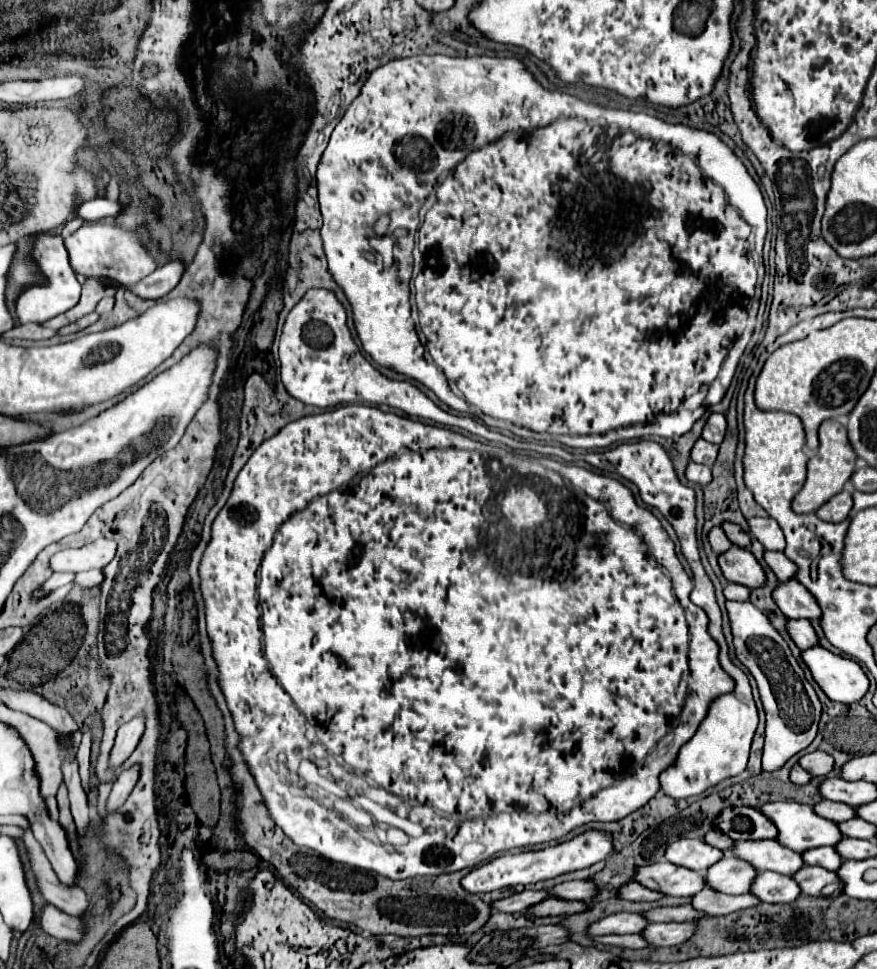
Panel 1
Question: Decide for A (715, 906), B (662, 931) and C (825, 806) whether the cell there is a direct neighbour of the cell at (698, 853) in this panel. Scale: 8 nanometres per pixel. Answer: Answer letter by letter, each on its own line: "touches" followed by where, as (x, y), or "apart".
A: apart
B: apart
C: apart

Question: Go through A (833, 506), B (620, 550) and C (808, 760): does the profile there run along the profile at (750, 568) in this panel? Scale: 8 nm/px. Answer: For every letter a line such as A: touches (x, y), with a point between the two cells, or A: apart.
A: apart
B: apart
C: apart

